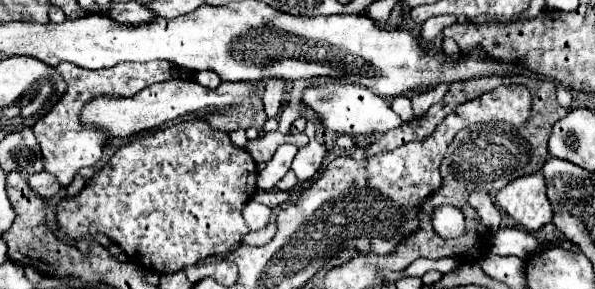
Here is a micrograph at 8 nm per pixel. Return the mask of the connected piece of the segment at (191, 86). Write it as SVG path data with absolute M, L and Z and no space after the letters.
M165 81L155 83L143 91L139 91L135 97L105 97L95 99L89 103L89 107L83 109L83 123L95 123L111 137L129 137L141 131L149 131L155 127L165 125L165 121L175 121L179 117L185 117L187 113L197 113L207 107L229 107L235 105L247 97L263 97L265 93L265 81L259 83L227 83L223 81L217 89L207 89L195 81Z

